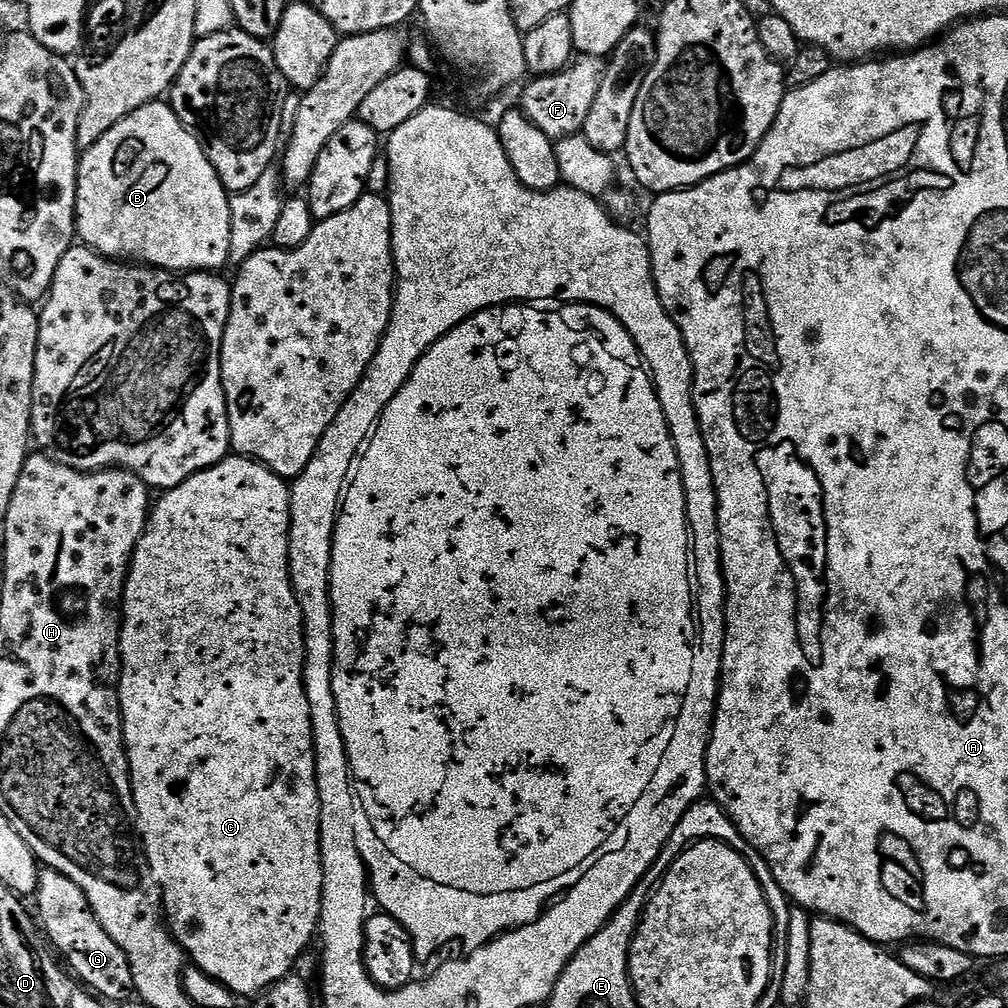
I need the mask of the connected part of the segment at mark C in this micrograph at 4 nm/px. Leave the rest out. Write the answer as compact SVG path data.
M225 458L225 459L223 459L223 460L221 460L221 461L220 461L220 463L218 463L218 464L215 464L215 465L214 465L214 466L213 466L213 467L212 467L212 468L207 468L207 469L206 469L206 470L202 470L202 471L201 471L201 472L199 472L199 473L198 473L198 474L194 474L194 475L193 475L193 476L191 476L191 478L190 478L190 479L189 479L189 480L187 480L187 481L186 481L186 482L182 482L182 483L181 483L181 484L179 484L179 485L178 485L178 487L176 487L176 488L169 488L169 489L167 489L167 491L165 491L165 492L164 492L164 493L163 493L163 495L161 495L161 496L164 496L164 497L162 497L162 498L161 498L161 500L160 500L160 501L158 501L158 502L157 502L157 504L156 504L156 501L155 501L155 504L154 504L154 507L153 507L153 508L152 508L152 509L151 509L151 512L150 512L150 515L149 515L149 517L148 517L148 525L146 525L146 527L145 527L145 528L144 528L144 533L143 533L143 534L142 534L142 538L141 538L141 539L140 539L140 541L139 541L139 542L138 542L138 546L137 546L137 547L136 547L136 552L135 552L135 554L133 554L133 556L132 556L132 565L130 565L130 566L129 566L129 568L128 568L128 580L127 580L127 581L126 581L126 583L124 583L124 599L123 599L123 601L122 601L122 623L121 623L121 625L120 625L120 717L122 717L122 718L123 718L123 719L124 719L124 748L125 748L125 749L126 749L126 751L127 751L127 752L128 752L128 770L129 770L129 772L131 772L131 774L132 774L132 797L133 797L133 798L134 798L134 802L135 802L135 803L136 803L136 830L137 830L137 833L138 833L138 835L139 835L139 837L140 837L140 842L141 842L141 844L143 844L143 846L144 846L144 853L145 853L145 854L146 854L146 858L147 858L147 859L148 859L148 865L149 865L149 866L150 866L150 870L151 870L151 871L152 871L152 876L153 876L153 878L155 878L155 879L156 879L156 883L157 883L157 884L159 884L159 885L160 885L160 891L161 891L161 893L162 893L162 908L163 908L163 911L164 911L164 912L165 912L165 913L167 913L167 915L168 915L168 912L169 912L169 914L170 914L170 915L172 915L172 924L171 924L171 923L170 923L170 931L171 931L171 933L172 933L172 935L173 935L173 937L174 937L174 939L175 939L175 941L176 941L176 943L177 943L177 944L179 944L179 945L180 945L180 947L181 947L181 948L183 948L183 949L184 949L184 951L185 951L185 953L186 953L186 956L187 956L187 959L188 959L188 960L189 960L189 961L191 961L191 963L192 963L192 964L193 964L193 965L195 965L195 967L197 967L197 968L201 968L201 969L202 969L202 970L206 970L206 974L210 974L210 978L214 978L214 979L215 979L215 980L217 980L217 981L218 981L218 982L222 982L222 986L226 986L226 987L227 987L227 988L228 988L228 989L230 989L230 990L231 990L231 992L234 992L234 993L236 993L236 995L237 995L237 997L240 997L240 998L244 998L244 996L249 996L249 998L252 998L252 997L255 997L255 996L256 996L256 995L257 995L257 994L259 994L259 993L261 993L261 992L263 992L263 991L264 991L264 989L266 989L266 988L269 988L269 986L271 986L271 985L272 985L272 984L277 984L277 982L278 982L278 981L280 981L280 980L281 980L281 979L282 979L282 978L283 978L283 976L287 976L287 975L289 975L289 973L291 973L291 972L292 972L292 971L293 971L293 969L295 969L295 968L292 968L292 967L294 967L294 966L295 966L295 964L296 964L296 959L298 959L298 958L299 958L299 956L300 956L300 955L302 955L302 954L303 954L303 952L304 952L304 951L306 951L306 950L307 950L307 948L308 948L308 943L310 943L310 942L311 942L311 940L312 940L312 936L313 936L313 940L314 940L314 937L315 937L315 936L316 936L316 935L317 935L317 932L318 932L318 929L319 929L319 926L320 926L320 907L321 907L321 906L322 906L322 894L323 894L323 893L324 893L324 867L323 867L323 866L322 866L322 862L321 862L321 861L320 861L320 795L319 795L319 794L318 794L318 786L317 786L317 785L316 785L316 742L315 742L315 739L314 739L314 737L313 737L313 735L312 735L312 715L311 715L311 714L310 714L310 702L309 702L309 701L308 701L308 699L307 699L307 698L306 698L306 690L305 690L305 689L304 689L304 623L303 623L303 622L302 622L302 610L301 610L301 609L300 609L300 607L299 607L299 606L298 606L298 598L297 598L297 597L296 597L296 595L295 595L295 594L294 594L294 590L293 590L293 589L292 589L292 579L291 579L291 578L290 578L290 574L289 574L289 573L288 573L288 531L289 531L289 530L290 530L290 522L291 522L291 521L292 521L292 493L291 493L291 491L290 491L290 488L289 488L289 485L288 485L288 484L287 484L287 483L286 483L286 481L285 481L285 480L284 480L284 479L283 479L283 478L281 478L281 477L280 477L280 476L275 476L275 474L273 474L273 473L272 473L272 472L271 472L271 470L270 470L270 469L269 469L269 468L267 468L267 467L266 467L266 465L265 465L265 464L259 464L259 463L258 463L258 462L257 462L257 461L256 461L256 460L249 460L249 459L247 459L247 458Z

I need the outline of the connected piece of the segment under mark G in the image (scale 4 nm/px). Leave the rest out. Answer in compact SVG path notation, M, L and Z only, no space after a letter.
M44 868L34 893L35 900L36 908L40 911L39 927L47 943L59 953L63 963L70 969L71 975L77 981L80 979L84 983L81 985L87 986L105 1001L133 999L136 987L128 956L122 946L118 946L118 942L114 942L114 938L110 938L110 934L102 930L102 922L98 922L84 891L74 882L70 882L66 874Z

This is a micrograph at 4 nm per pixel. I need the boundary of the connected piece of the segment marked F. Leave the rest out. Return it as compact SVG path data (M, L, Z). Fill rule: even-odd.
M577 55L561 72L529 79L523 85L524 97L519 107L526 118L530 118L530 122L534 122L534 126L538 126L538 130L553 142L563 136L575 136L583 129L586 114L590 114L590 106L594 106L594 98L598 98L598 86L602 86L605 69L601 57Z

